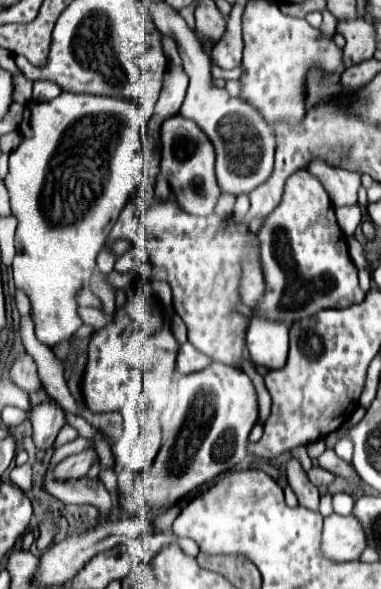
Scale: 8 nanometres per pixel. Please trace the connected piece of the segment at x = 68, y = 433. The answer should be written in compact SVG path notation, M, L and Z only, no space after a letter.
M65 423L63 427L61 427L61 431L59 431L59 435L57 435L57 441L55 441L55 447L59 447L59 445L63 445L63 443L69 443L69 441L73 441L75 437L77 437L79 433L69 425L69 423Z

